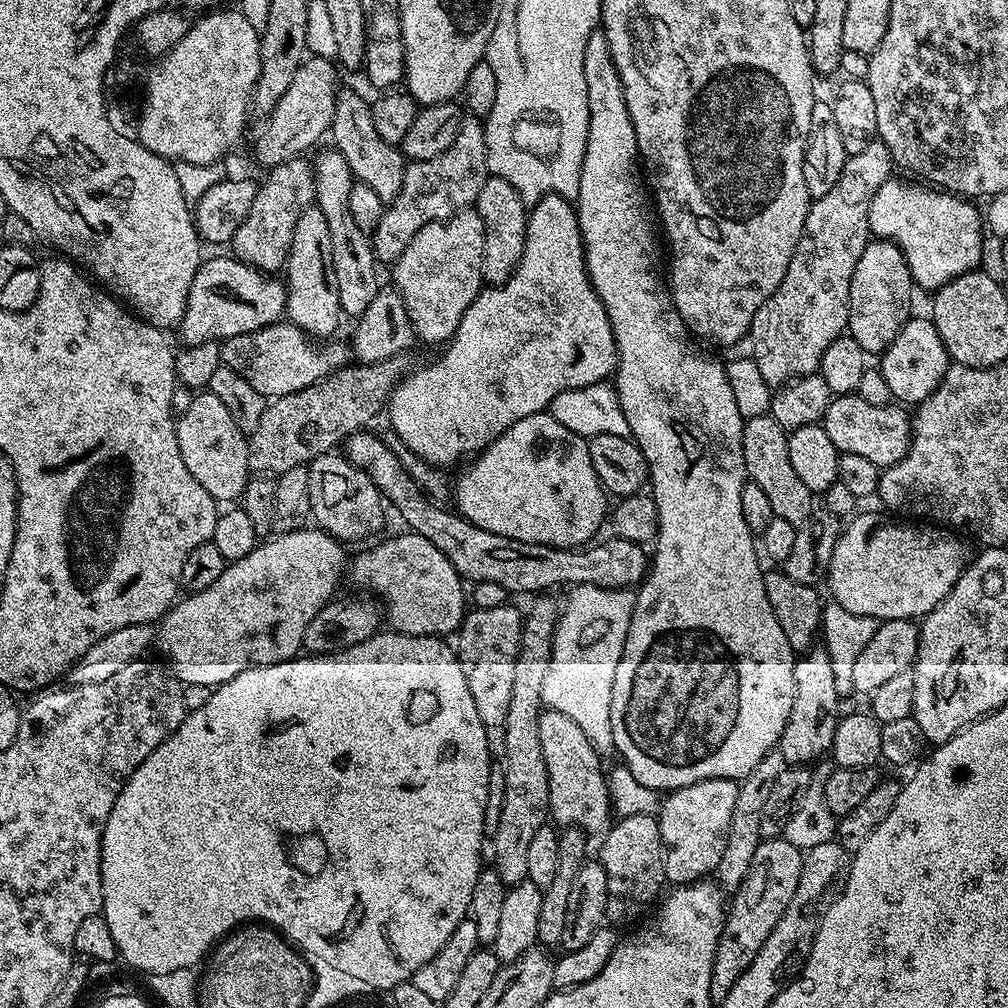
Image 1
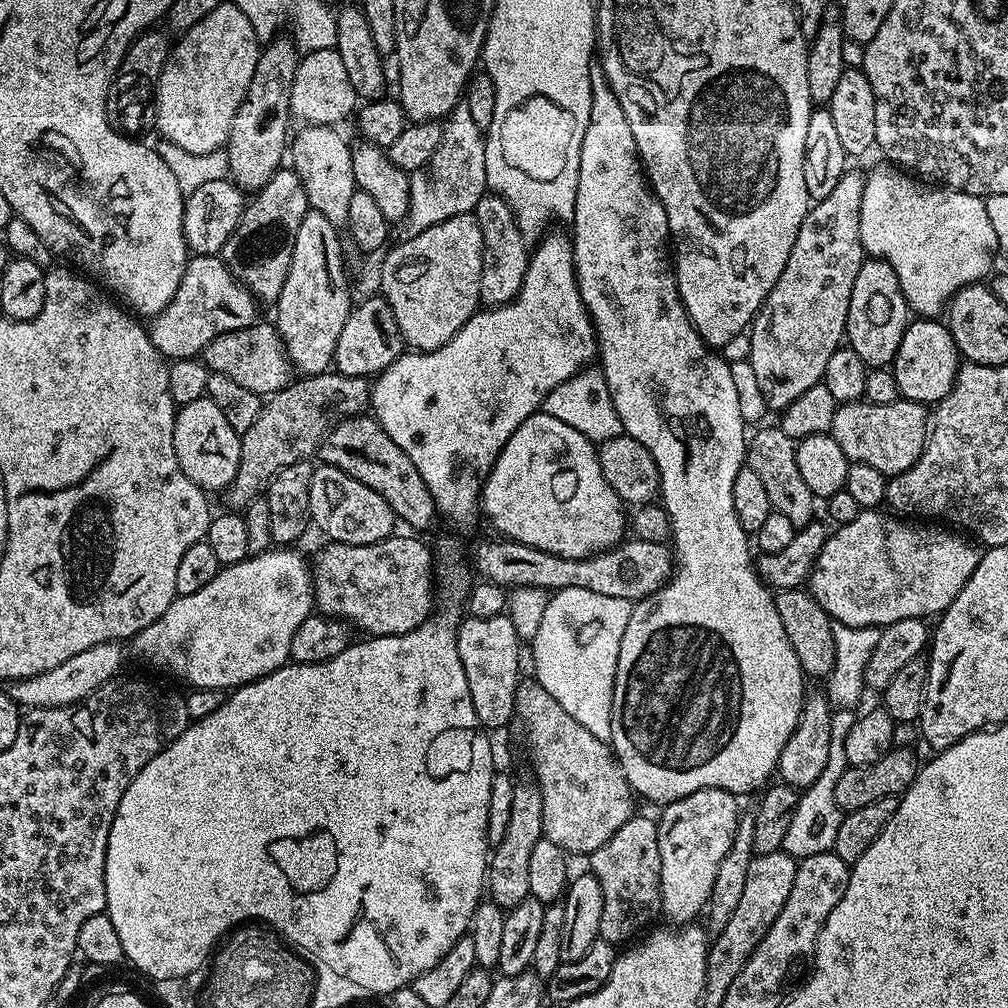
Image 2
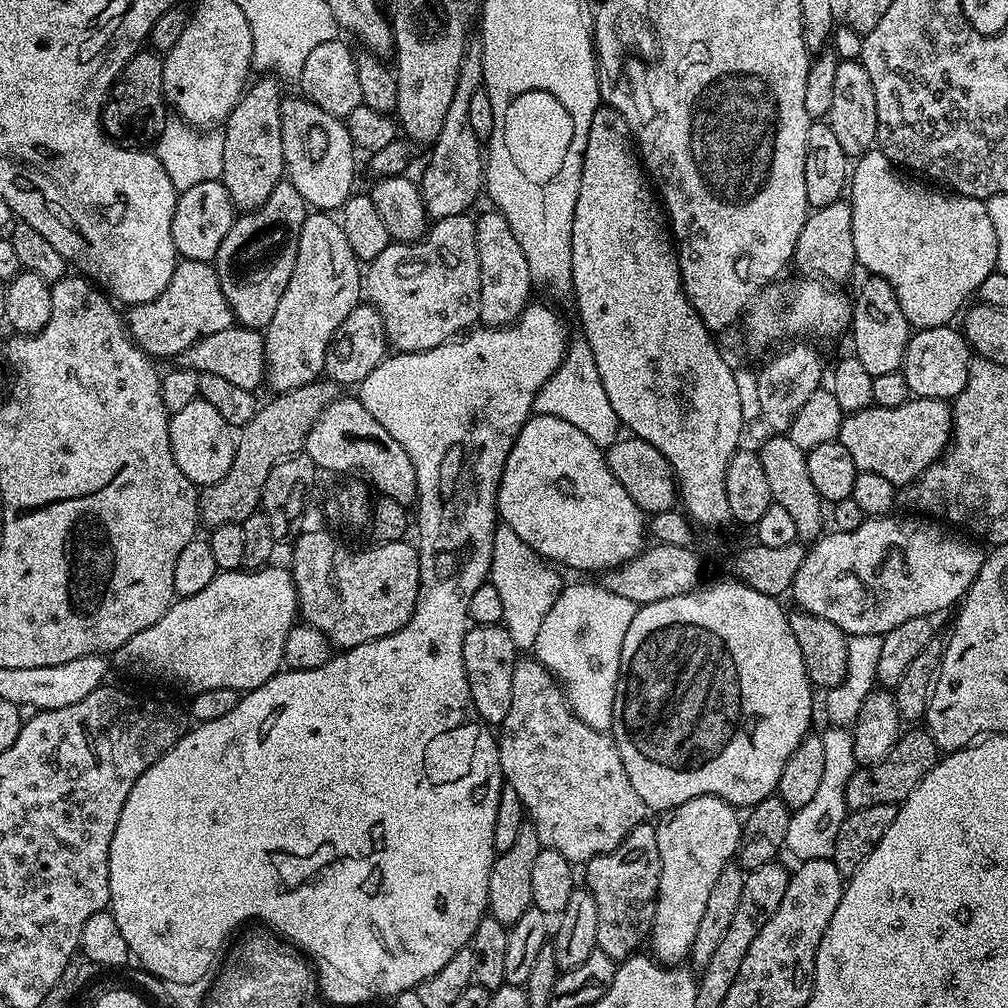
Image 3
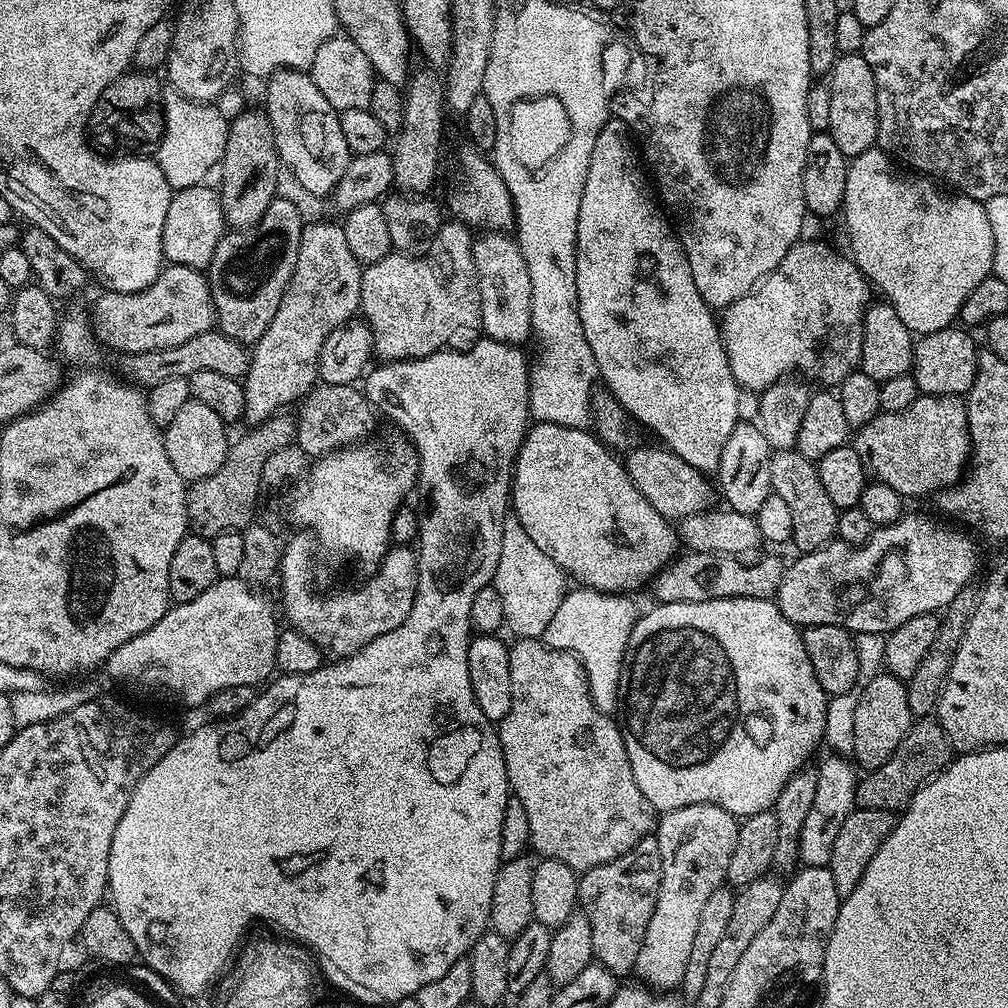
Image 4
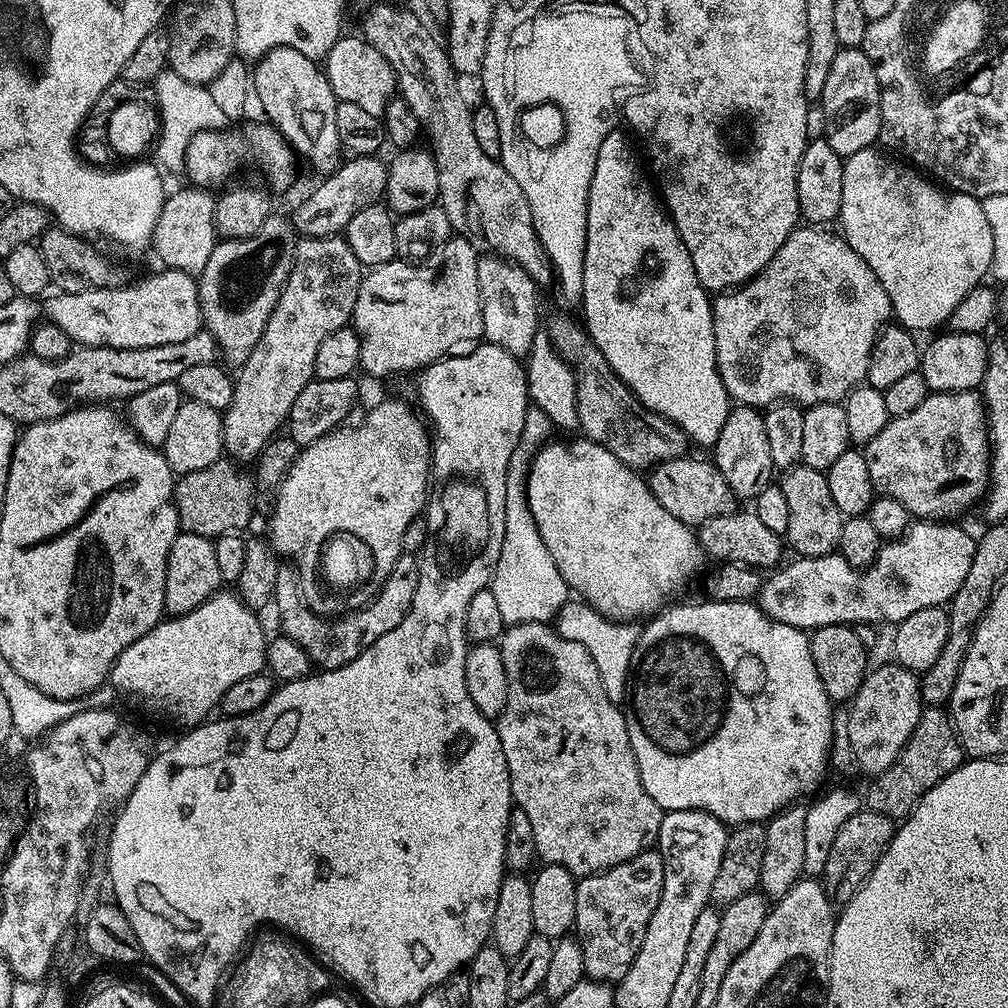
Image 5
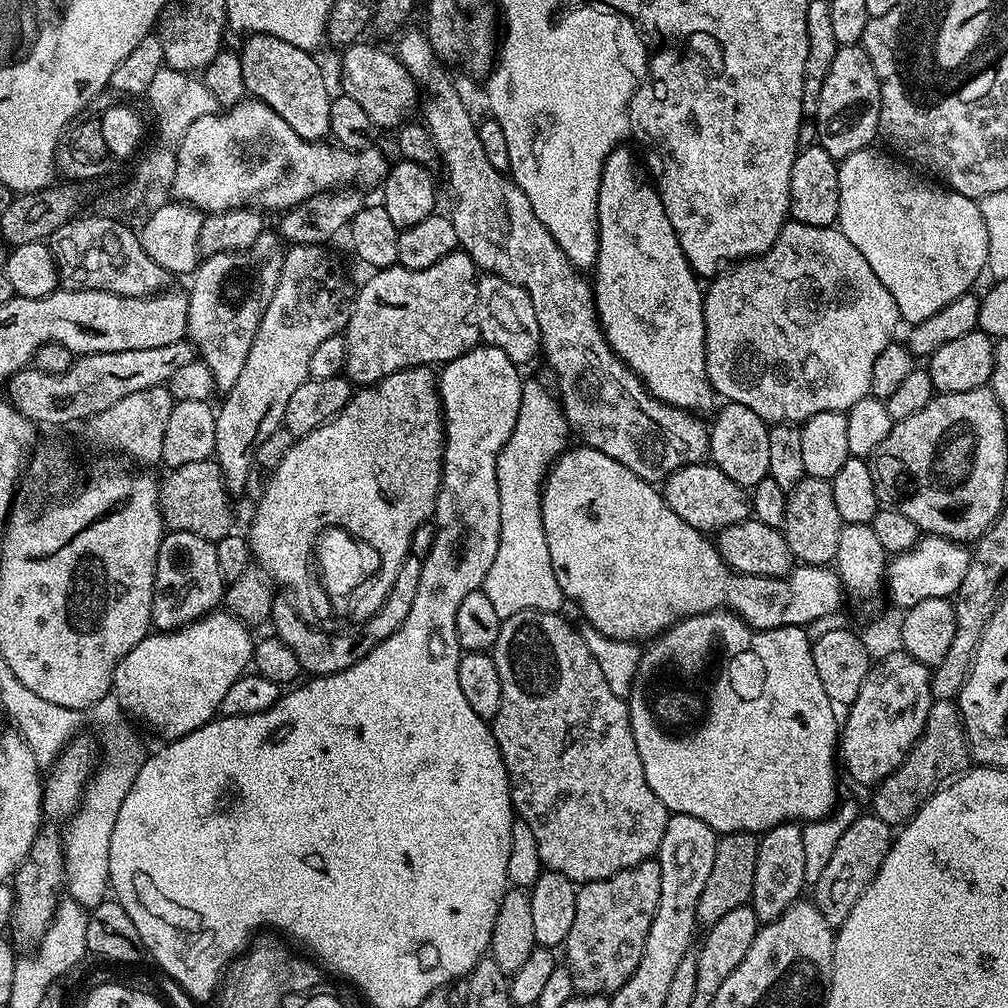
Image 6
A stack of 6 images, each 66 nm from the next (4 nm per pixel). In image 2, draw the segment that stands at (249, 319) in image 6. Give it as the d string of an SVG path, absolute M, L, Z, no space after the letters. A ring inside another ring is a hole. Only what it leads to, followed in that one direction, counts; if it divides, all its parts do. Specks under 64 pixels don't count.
M291 166L279 168L270 178L270 182L266 182L266 186L259 188L245 203L244 216L230 234L222 259L232 277L243 284L257 301L264 303L265 300L268 306L272 306L282 294L282 286L286 286L286 278L290 270L290 258L294 258L294 238L298 238L298 226L302 226L302 218L306 218L309 211L306 186L302 186L302 178Z

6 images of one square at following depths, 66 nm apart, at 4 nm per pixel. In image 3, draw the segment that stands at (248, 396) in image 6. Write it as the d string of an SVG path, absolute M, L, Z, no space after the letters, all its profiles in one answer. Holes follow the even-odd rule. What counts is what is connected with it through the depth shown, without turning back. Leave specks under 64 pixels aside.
M324 210L309 211L298 238L298 258L286 294L264 333L264 370L273 393L289 392L321 379L326 350L346 314L362 300L362 264L356 259L339 219Z

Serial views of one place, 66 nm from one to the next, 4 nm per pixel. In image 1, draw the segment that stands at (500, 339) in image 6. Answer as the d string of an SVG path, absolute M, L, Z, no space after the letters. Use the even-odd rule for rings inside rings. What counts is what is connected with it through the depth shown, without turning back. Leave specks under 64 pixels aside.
M489 175L488 181L478 190L478 198L474 205L476 212L482 218L484 241L482 242L482 274L484 284L504 284L512 277L520 264L522 250L526 246L528 233L528 214L524 199L506 182L506 178Z

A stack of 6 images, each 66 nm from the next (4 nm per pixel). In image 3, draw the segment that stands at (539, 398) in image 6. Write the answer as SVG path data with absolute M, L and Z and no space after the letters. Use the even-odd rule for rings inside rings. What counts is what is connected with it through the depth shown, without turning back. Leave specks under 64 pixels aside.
M501 523L494 534L492 551L492 571L490 583L502 597L502 614L504 629L510 634L517 650L535 649L538 629L542 627L542 618L550 614L550 606L560 597L562 581L549 561L534 551L510 526Z

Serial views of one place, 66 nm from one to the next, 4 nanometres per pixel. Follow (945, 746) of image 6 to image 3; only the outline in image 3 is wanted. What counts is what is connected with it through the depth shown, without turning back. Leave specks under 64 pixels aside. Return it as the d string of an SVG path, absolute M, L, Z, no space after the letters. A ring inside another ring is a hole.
M916 726L913 732L905 731L897 740L896 745L876 764L857 767L854 774L850 774L850 782L846 782L846 806L848 809L865 808L866 806L900 805L926 778L928 771L936 764L938 749L934 738L923 727Z

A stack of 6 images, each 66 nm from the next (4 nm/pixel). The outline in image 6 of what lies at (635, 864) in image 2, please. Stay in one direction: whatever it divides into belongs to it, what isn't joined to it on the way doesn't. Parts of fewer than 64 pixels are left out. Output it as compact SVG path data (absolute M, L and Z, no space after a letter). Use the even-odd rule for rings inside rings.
M659 859L644 860L638 866L622 870L610 878L602 878L598 882L581 884L576 889L574 902L574 926L570 926L570 934L562 945L562 956L566 959L566 967L570 970L575 991L581 996L608 996L618 991L638 970L638 958L642 958L642 950L646 946L646 934L650 934L650 922L658 910L658 894L662 894L662 870Z

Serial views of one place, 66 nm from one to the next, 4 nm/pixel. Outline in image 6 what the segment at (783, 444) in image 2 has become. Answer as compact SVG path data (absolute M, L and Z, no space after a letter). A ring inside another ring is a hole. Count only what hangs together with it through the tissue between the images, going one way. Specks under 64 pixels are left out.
M805 476L788 492L782 531L786 546L790 546L792 551L793 561L800 564L831 565L838 554L838 534L842 534L844 525L844 519L838 514L838 506L834 503L831 480Z

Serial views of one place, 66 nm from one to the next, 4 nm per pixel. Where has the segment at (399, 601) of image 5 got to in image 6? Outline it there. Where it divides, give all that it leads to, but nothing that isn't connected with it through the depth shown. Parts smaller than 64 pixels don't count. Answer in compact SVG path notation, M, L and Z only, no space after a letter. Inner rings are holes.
M409 554L402 562L402 570L398 570L398 578L394 578L394 586L382 602L379 612L371 616L369 620L365 620L355 630L323 632L320 628L311 628L313 625L301 618L300 611L291 599L287 595L280 594L281 596L277 595L272 601L271 631L282 642L286 642L286 646L290 646L290 651L298 658L301 669L309 677L329 676L338 674L342 670L350 670L350 666L354 666L354 662L366 658L366 654L370 654L370 650L374 650L374 646L378 646L383 640L390 638L390 634L394 634L394 630L398 630L398 626L402 626L402 622L406 622L414 598L418 594L418 581L422 579L423 565L421 557Z

